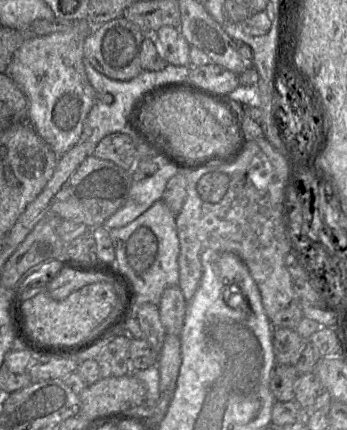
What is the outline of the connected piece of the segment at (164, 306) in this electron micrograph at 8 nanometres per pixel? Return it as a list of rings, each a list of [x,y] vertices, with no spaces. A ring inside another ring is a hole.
[[[178,285],[168,287],[158,304],[160,320],[169,334],[179,335],[184,325],[187,301]]]

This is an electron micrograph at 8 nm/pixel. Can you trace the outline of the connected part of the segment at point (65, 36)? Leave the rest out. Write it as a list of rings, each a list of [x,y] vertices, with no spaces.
[[[78,21],[66,32],[27,36],[8,70],[27,96],[28,123],[59,157],[78,143],[84,121],[96,101],[96,92],[85,72],[83,52],[84,41],[94,28],[87,21]]]

